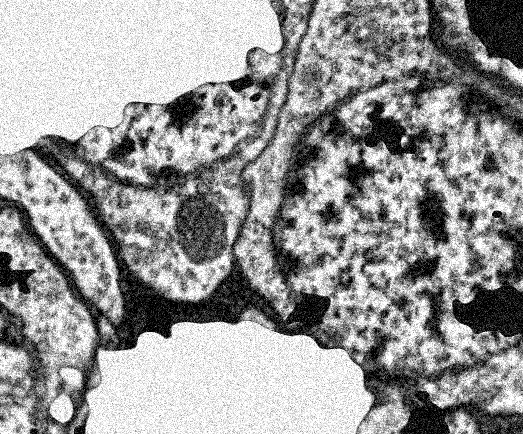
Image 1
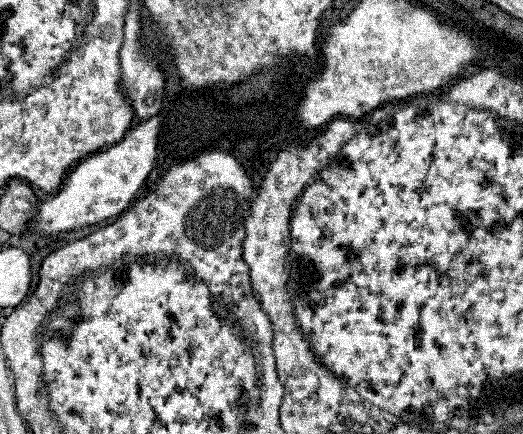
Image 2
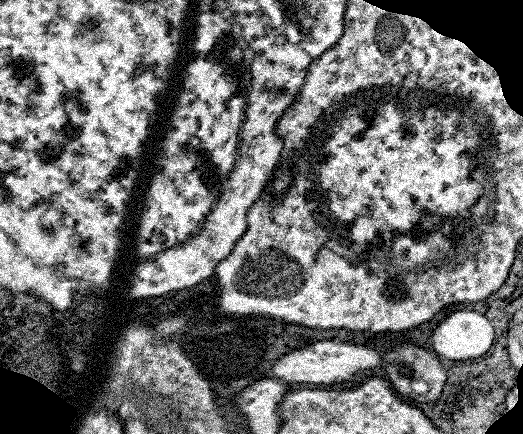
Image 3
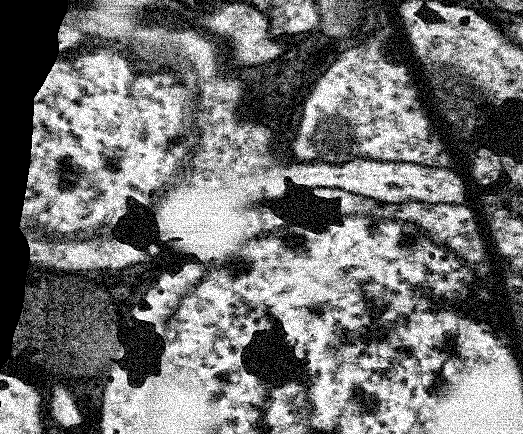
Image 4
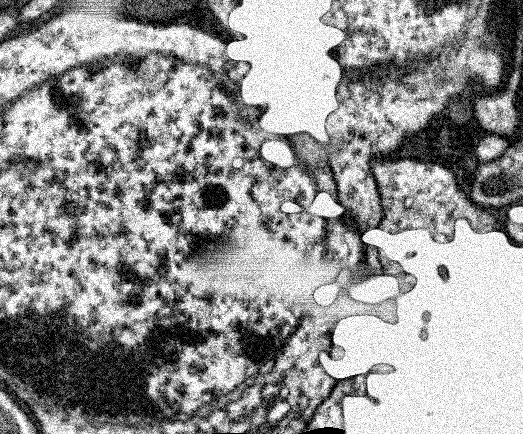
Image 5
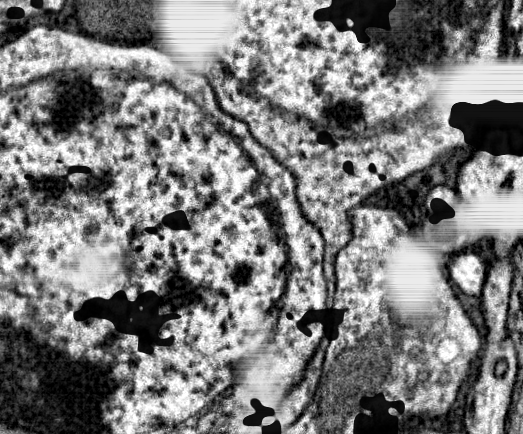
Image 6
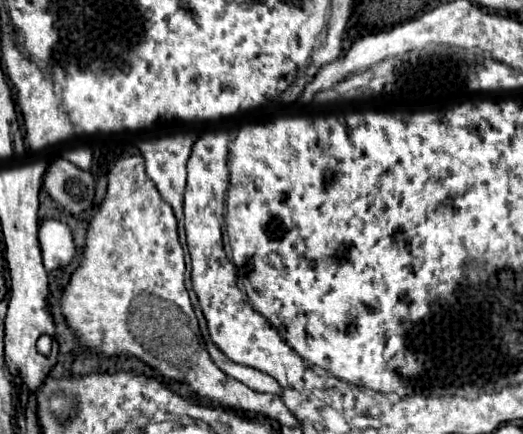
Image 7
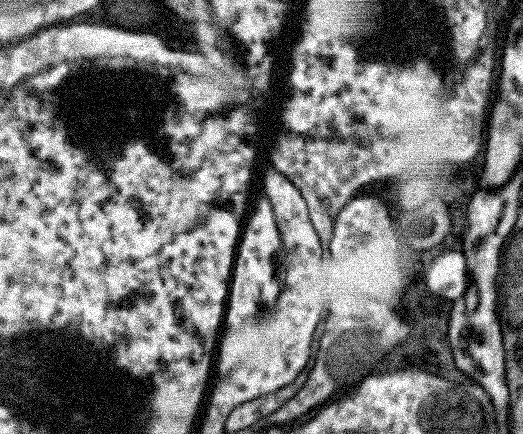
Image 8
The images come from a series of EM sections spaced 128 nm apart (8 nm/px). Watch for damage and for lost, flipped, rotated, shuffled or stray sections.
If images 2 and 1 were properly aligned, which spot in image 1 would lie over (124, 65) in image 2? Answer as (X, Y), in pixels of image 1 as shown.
(68, 349)

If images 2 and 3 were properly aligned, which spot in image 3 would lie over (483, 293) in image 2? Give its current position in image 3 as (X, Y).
(117, 78)

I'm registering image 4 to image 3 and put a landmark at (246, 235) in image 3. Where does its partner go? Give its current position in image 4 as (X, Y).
(346, 184)

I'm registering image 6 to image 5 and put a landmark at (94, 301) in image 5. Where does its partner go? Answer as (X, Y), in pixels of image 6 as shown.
(44, 318)

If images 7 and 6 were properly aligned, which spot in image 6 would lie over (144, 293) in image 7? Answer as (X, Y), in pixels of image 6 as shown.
(375, 330)

